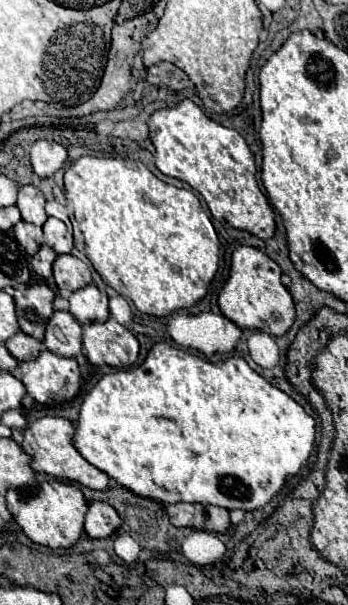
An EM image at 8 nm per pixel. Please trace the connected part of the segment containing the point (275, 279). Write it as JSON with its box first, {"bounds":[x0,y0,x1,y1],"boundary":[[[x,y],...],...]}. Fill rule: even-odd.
{"bounds":[218,245,296,337],"boundary":[[[246,245],[236,247],[232,253],[228,281],[224,283],[218,295],[218,307],[222,315],[232,323],[238,323],[240,329],[258,329],[274,337],[284,335],[294,323],[296,311],[294,301],[288,289],[282,285],[280,277],[280,267],[274,261],[270,261],[270,257],[266,257],[262,251]]]}

